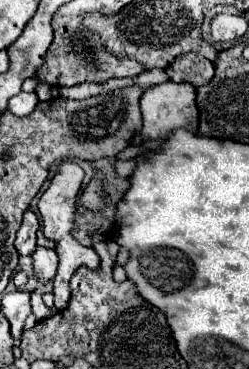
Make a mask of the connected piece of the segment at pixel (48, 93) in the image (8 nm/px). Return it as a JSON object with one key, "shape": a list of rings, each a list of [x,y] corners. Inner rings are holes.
{"shape":[[[42,81],[39,82],[35,93],[38,96],[39,101],[48,102],[54,98],[59,97],[58,88],[55,86],[50,86]]]}

